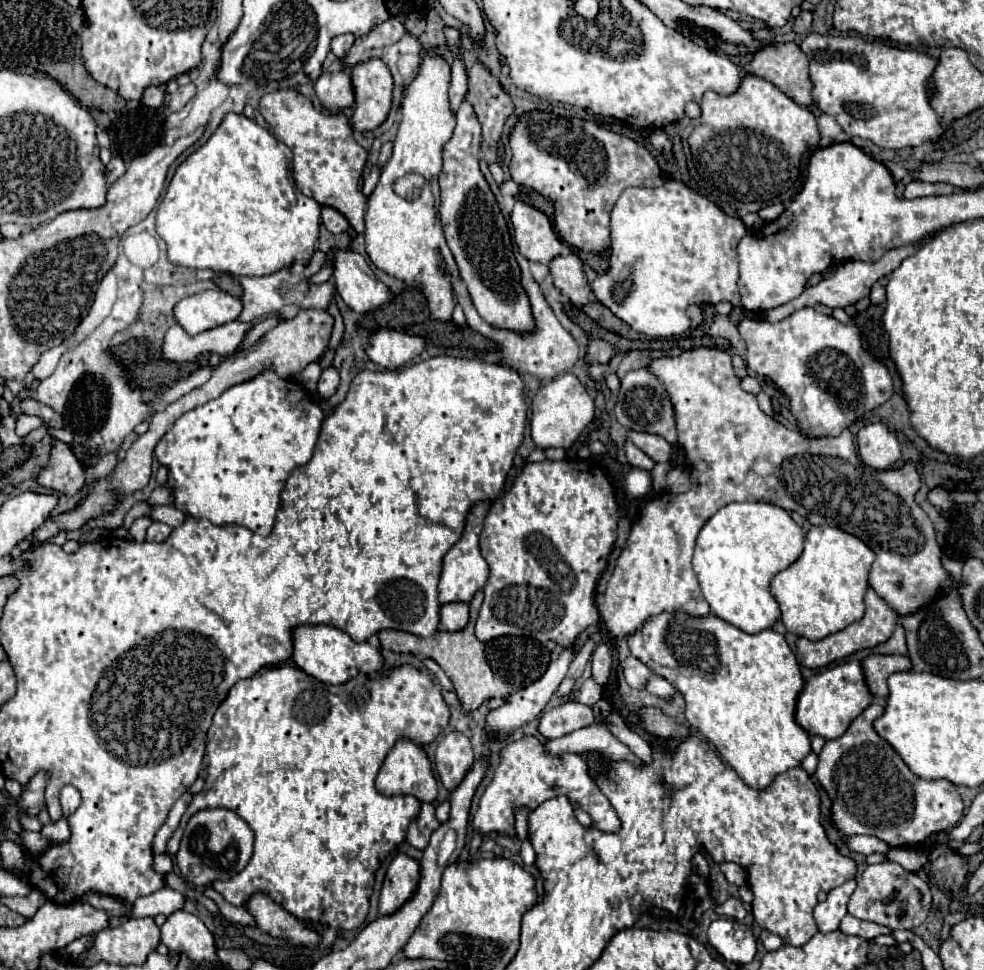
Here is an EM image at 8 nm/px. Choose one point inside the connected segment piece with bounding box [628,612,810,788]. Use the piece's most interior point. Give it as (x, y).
(740, 689)

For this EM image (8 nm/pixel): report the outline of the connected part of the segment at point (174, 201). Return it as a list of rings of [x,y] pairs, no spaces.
[[[226,114],[210,140],[182,162],[156,214],[156,232],[168,246],[168,258],[178,266],[210,268],[234,276],[266,276],[296,262],[308,264],[320,228],[320,204],[304,196],[292,176],[292,152],[266,128],[244,114]]]

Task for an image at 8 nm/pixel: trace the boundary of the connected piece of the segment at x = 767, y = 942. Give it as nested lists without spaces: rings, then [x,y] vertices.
[[[762,930],[760,940],[762,940],[764,948],[770,950],[770,952],[774,952],[774,950],[778,950],[778,948],[782,948],[782,946],[786,944],[778,934],[772,934],[772,932],[768,932],[768,930]]]

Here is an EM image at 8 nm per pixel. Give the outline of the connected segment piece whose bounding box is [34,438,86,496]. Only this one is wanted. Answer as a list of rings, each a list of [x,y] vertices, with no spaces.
[[[54,438],[48,466],[40,468],[34,480],[40,486],[50,488],[58,494],[74,496],[85,484],[85,468],[81,462],[76,460],[68,444]]]

